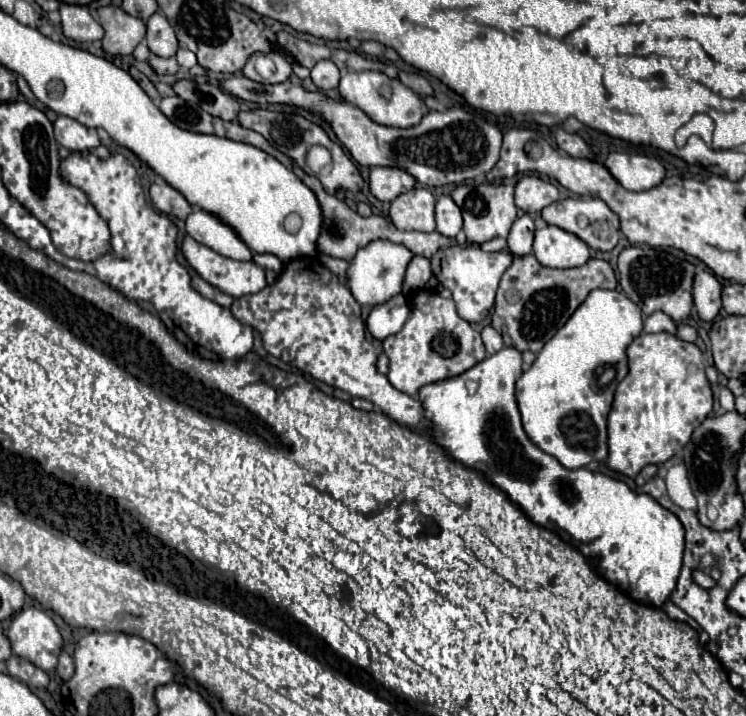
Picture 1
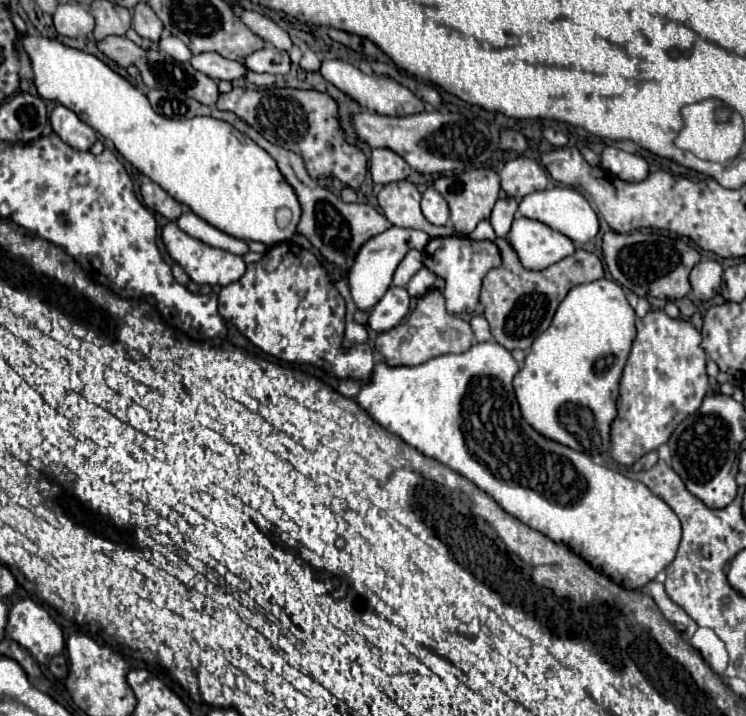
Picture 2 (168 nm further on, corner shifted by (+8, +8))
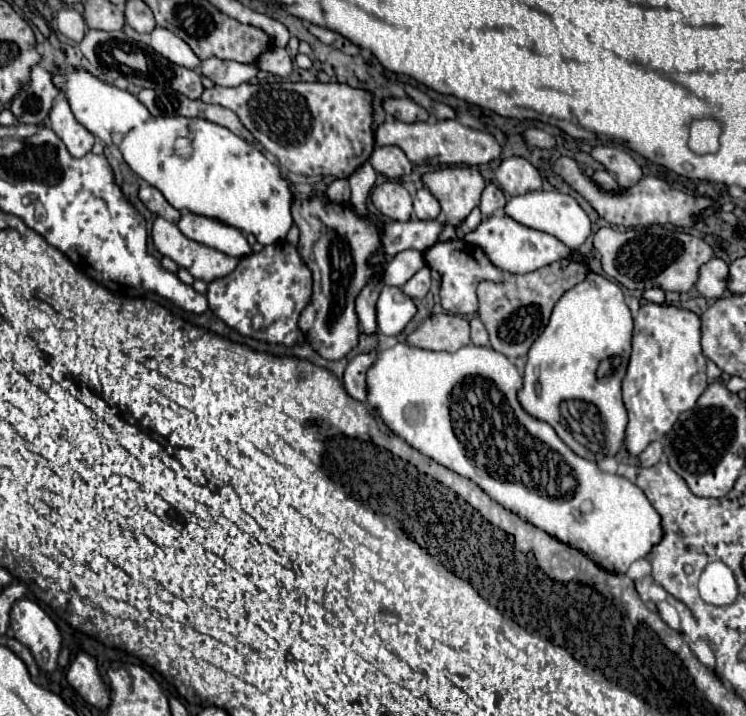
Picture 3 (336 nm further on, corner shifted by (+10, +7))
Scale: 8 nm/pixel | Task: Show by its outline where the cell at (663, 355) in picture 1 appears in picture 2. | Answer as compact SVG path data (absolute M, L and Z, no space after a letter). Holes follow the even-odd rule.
M664 310L648 312L644 318L636 320L636 338L626 362L626 368L620 378L620 396L618 396L618 416L610 428L610 454L616 462L632 466L640 456L658 450L672 436L674 428L688 416L694 414L708 390L706 374L706 354L700 348L700 332L686 320L672 320Z

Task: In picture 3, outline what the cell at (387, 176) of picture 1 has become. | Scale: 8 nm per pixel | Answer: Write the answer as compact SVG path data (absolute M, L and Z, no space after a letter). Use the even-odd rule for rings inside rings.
M376 147L370 155L370 163L378 173L390 179L400 179L412 171L412 163L400 147Z

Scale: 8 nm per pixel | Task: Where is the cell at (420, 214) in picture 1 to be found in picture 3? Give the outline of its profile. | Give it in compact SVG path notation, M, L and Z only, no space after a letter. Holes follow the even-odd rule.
M386 181L376 185L370 193L370 199L382 215L394 221L408 221L412 215L412 197L400 181Z

